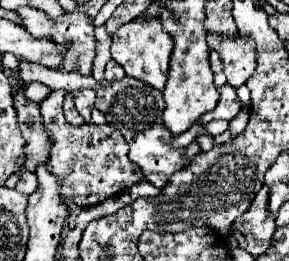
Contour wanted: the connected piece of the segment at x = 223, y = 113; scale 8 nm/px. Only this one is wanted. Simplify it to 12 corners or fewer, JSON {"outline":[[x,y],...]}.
{"outline":[[221,86],[221,106],[199,118],[201,126],[215,118],[233,120],[241,104],[235,88]]}

